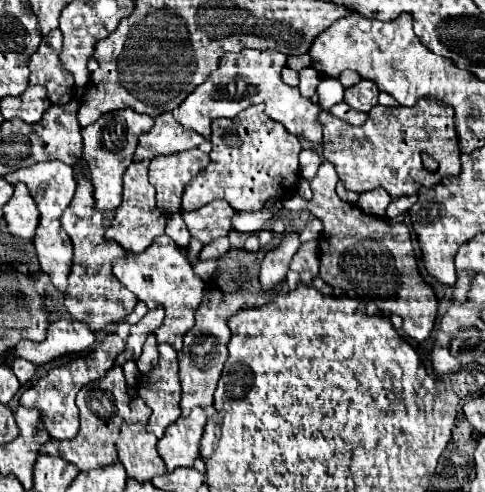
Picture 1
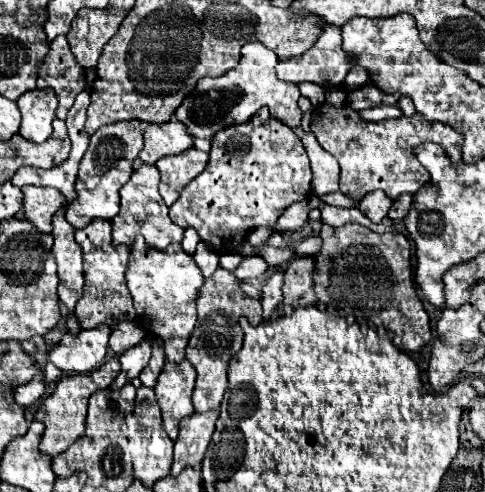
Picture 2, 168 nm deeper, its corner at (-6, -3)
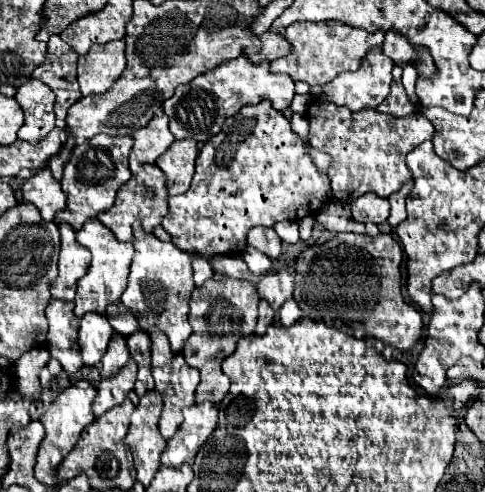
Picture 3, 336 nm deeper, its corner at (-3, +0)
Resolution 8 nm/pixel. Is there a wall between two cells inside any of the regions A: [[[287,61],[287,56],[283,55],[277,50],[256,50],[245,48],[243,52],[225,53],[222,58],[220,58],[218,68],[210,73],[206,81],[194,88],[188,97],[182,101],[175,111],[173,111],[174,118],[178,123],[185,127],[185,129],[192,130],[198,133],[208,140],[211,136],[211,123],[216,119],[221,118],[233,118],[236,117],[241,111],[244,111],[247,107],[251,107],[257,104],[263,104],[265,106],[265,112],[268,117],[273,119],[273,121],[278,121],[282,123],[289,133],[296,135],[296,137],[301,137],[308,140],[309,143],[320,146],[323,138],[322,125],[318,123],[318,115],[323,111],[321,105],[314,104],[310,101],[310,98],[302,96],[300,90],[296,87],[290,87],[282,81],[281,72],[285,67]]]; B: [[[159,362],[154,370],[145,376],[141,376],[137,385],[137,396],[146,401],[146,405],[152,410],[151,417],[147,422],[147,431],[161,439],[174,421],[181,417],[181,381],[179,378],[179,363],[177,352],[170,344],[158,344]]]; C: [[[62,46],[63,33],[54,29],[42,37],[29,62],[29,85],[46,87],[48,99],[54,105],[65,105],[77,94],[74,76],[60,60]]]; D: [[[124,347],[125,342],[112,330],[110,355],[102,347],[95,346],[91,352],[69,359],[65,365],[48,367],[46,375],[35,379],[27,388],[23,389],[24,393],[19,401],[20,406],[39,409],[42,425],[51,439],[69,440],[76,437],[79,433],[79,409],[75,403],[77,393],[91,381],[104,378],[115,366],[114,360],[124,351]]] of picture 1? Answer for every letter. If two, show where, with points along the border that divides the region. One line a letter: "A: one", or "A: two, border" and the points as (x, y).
A: one
B: one
C: one
D: one

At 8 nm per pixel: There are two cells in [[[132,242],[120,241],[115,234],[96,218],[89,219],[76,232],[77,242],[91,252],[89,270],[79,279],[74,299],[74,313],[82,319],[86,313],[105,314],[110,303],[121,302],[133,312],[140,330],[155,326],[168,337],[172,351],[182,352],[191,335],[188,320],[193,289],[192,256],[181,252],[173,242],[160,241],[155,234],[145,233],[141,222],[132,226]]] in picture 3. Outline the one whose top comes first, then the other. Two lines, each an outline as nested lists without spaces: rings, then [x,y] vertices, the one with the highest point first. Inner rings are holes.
[[[96,218],[84,223],[83,228],[76,232],[76,239],[85,250],[91,252],[92,256],[89,270],[77,283],[74,299],[74,313],[83,320],[86,313],[95,312],[104,315],[110,303],[120,302],[127,286],[135,248],[133,242],[118,240],[115,234]]]
[[[141,222],[132,226],[135,248],[125,291],[120,302],[128,307],[137,318],[140,330],[147,331],[155,326],[168,337],[172,351],[182,352],[184,343],[191,335],[192,328],[188,320],[190,298],[193,289],[192,256],[181,252],[173,242],[160,241],[155,234],[145,233]]]

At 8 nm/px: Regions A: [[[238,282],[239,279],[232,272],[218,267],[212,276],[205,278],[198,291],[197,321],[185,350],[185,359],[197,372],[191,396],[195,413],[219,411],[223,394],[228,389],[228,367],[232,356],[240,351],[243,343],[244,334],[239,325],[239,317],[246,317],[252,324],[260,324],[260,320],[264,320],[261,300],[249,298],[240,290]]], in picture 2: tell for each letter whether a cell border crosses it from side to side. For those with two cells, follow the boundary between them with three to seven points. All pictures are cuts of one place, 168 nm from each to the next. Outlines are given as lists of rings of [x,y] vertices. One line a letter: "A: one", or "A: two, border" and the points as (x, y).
A: one

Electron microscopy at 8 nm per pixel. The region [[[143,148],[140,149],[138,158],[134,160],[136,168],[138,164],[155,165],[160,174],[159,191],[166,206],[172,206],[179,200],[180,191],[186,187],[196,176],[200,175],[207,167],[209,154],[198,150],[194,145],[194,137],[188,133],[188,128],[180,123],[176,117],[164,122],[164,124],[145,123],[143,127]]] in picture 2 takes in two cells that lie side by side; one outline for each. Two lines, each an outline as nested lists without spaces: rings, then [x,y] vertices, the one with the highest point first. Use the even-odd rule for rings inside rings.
[[[172,117],[164,124],[145,123],[143,141],[143,148],[134,160],[136,168],[140,162],[155,165],[159,158],[181,154],[195,147],[194,137],[176,117]]]
[[[196,147],[175,154],[159,158],[155,163],[160,174],[159,191],[166,206],[172,206],[179,200],[180,191],[207,167],[209,154]]]

